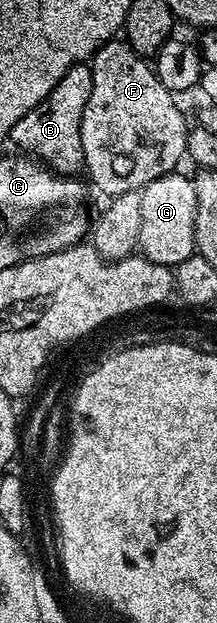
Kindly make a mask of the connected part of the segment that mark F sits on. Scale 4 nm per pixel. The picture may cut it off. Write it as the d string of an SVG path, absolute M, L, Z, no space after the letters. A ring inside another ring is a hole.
M113 38L111 40L106 41L102 47L100 47L94 55L92 55L92 59L90 61L90 67L92 69L92 77L94 78L94 90L90 90L90 102L86 102L86 110L82 110L82 154L84 155L84 172L86 173L87 179L90 181L92 179L92 184L97 188L98 191L104 195L104 198L111 198L113 196L117 196L118 194L126 194L127 192L140 192L148 183L154 182L155 179L162 178L164 175L170 175L175 173L177 169L181 166L180 159L183 161L186 156L186 138L188 137L188 129L190 127L189 121L184 121L184 112L182 109L176 105L177 97L170 90L166 90L166 86L162 86L162 82L158 82L158 78L156 77L156 69L153 67L151 63L145 57L139 56L136 51L129 46L127 39L124 38Z

